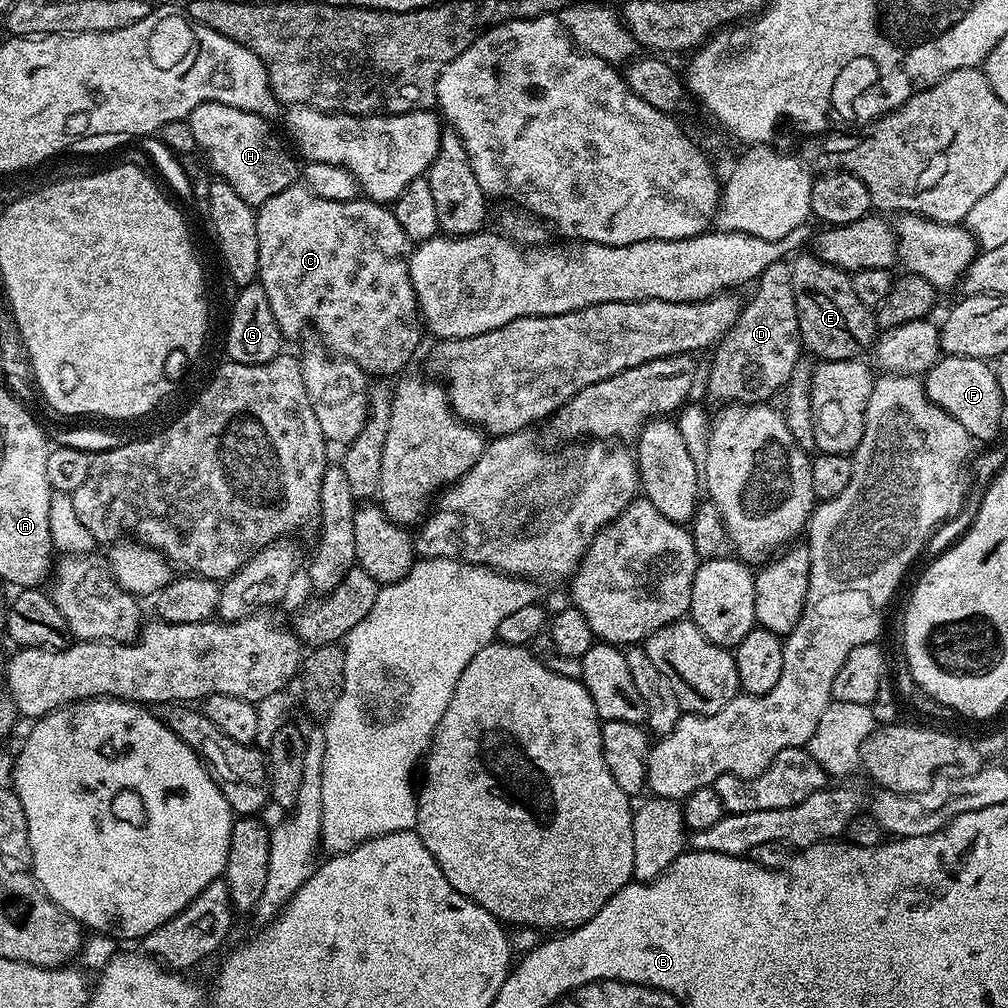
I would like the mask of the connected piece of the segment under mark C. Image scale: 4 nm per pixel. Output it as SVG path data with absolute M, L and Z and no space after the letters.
M303 183L291 184L286 190L274 194L267 202L259 205L256 215L258 226L258 283L266 290L266 298L270 298L270 310L274 310L274 318L280 327L281 337L296 336L307 324L313 324L319 339L329 353L337 357L352 360L365 374L376 376L392 376L405 371L404 363L416 352L420 344L422 321L416 307L414 286L410 282L408 273L408 257L410 255L410 241L408 235L398 226L398 218L391 207L367 198L355 198L348 201L330 201L327 198L316 197Z

